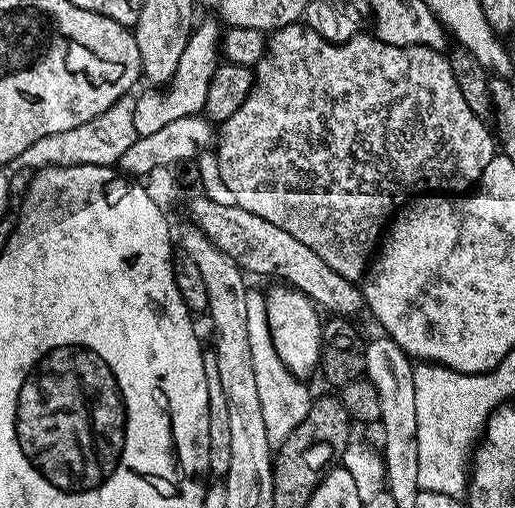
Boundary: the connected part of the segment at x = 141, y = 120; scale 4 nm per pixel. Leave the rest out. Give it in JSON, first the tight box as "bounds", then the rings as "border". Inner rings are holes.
{"bounds":[133,19,223,136],"border":[[[216,19],[213,20],[205,20],[202,24],[200,21],[194,27],[187,50],[183,50],[179,58],[179,70],[175,70],[167,87],[164,90],[149,90],[153,92],[145,92],[134,99],[133,130],[137,136],[155,134],[155,130],[163,130],[163,126],[167,126],[167,122],[175,122],[175,118],[204,113],[207,92],[211,90],[211,80],[215,78],[217,65],[223,56],[223,28]]]}

